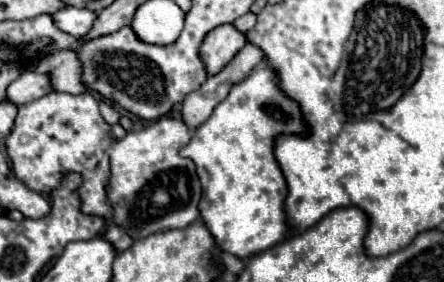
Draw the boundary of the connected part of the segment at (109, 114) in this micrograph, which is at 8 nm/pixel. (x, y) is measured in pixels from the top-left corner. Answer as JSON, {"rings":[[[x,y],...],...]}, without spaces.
{"rings":[[[106,100],[100,102],[100,114],[104,116],[104,120],[108,124],[118,124],[120,122],[120,112],[110,102],[106,102]]]}

